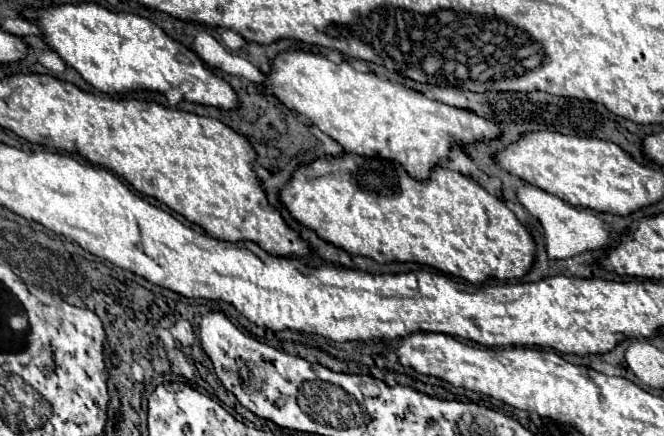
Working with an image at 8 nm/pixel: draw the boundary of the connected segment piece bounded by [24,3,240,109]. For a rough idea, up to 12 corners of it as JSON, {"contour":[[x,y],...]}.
{"contour":[[94,3],[24,11],[98,91],[234,87],[150,19]]}

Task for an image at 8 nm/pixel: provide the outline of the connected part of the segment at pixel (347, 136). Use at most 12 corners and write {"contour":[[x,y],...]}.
{"contour":[[302,51],[264,91],[346,153],[418,181],[454,143],[502,135],[472,111]]}

